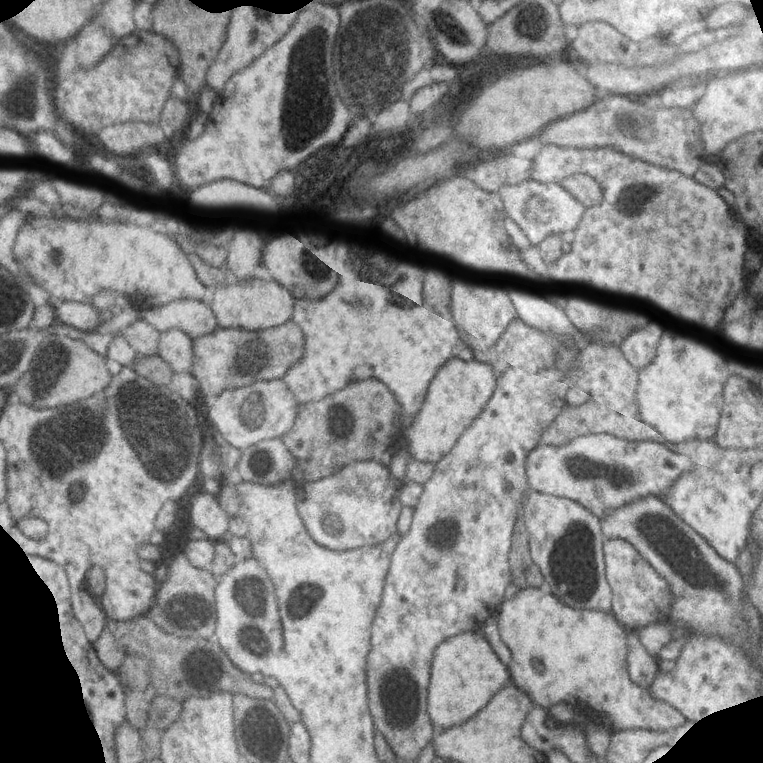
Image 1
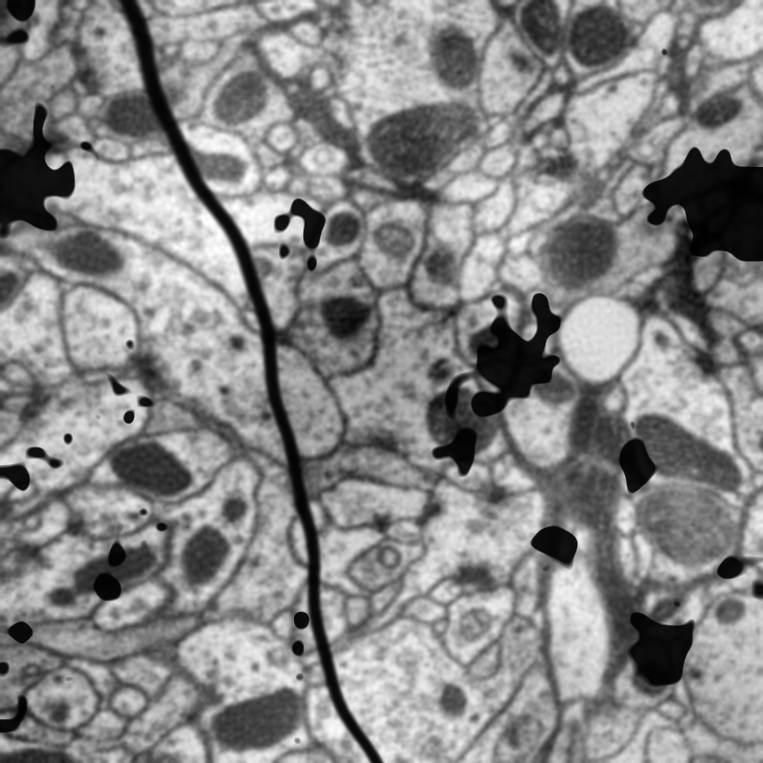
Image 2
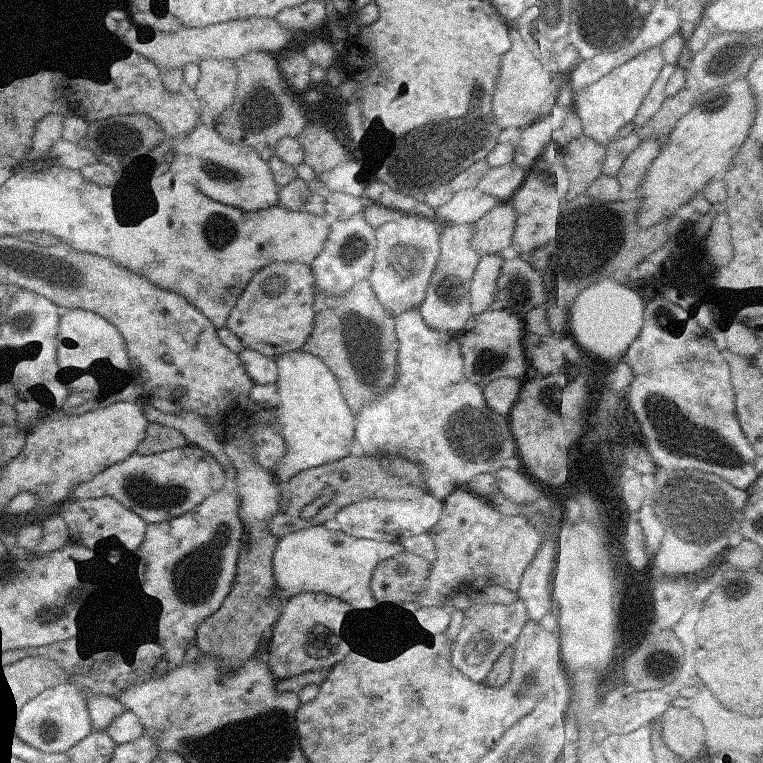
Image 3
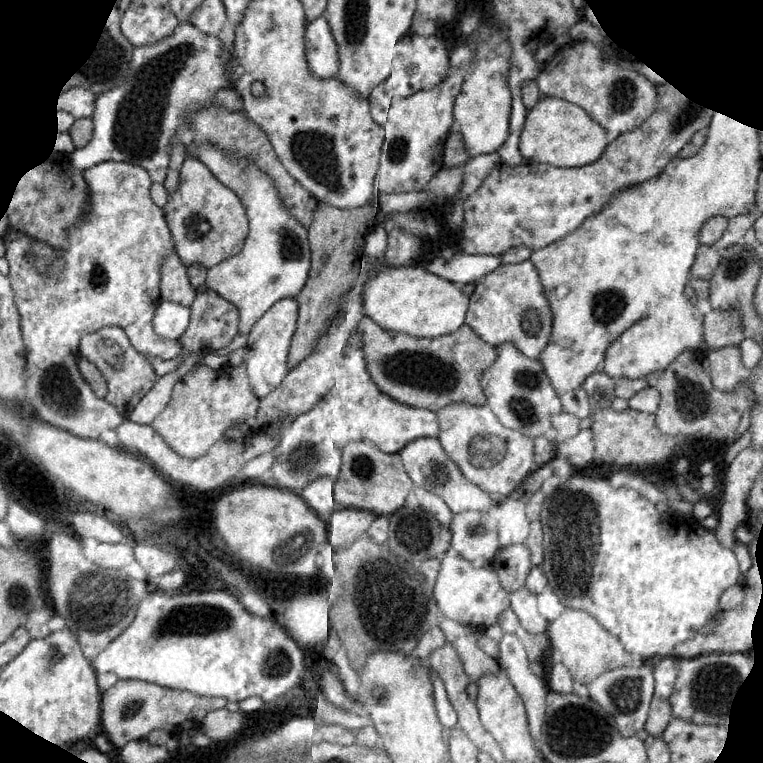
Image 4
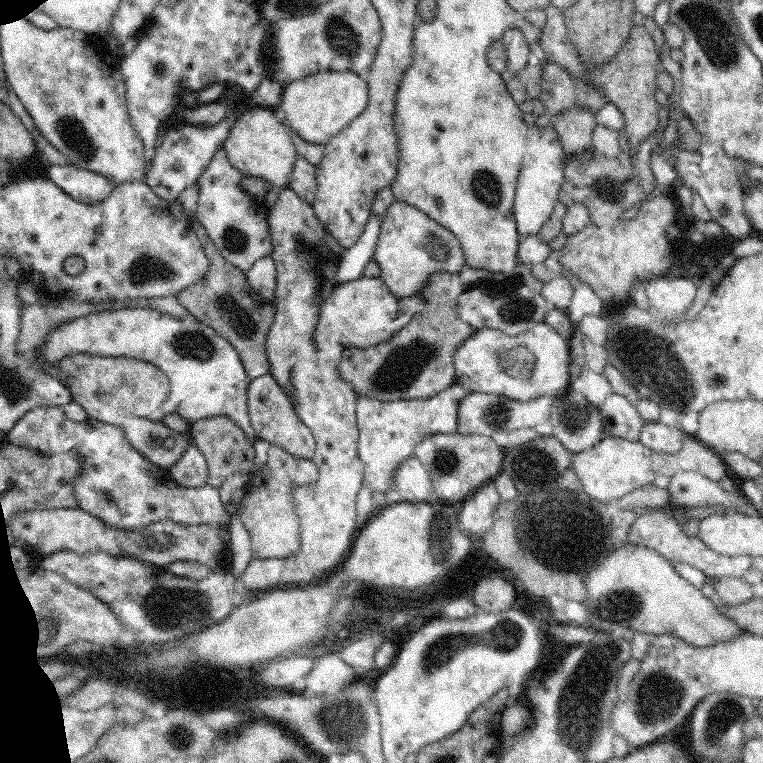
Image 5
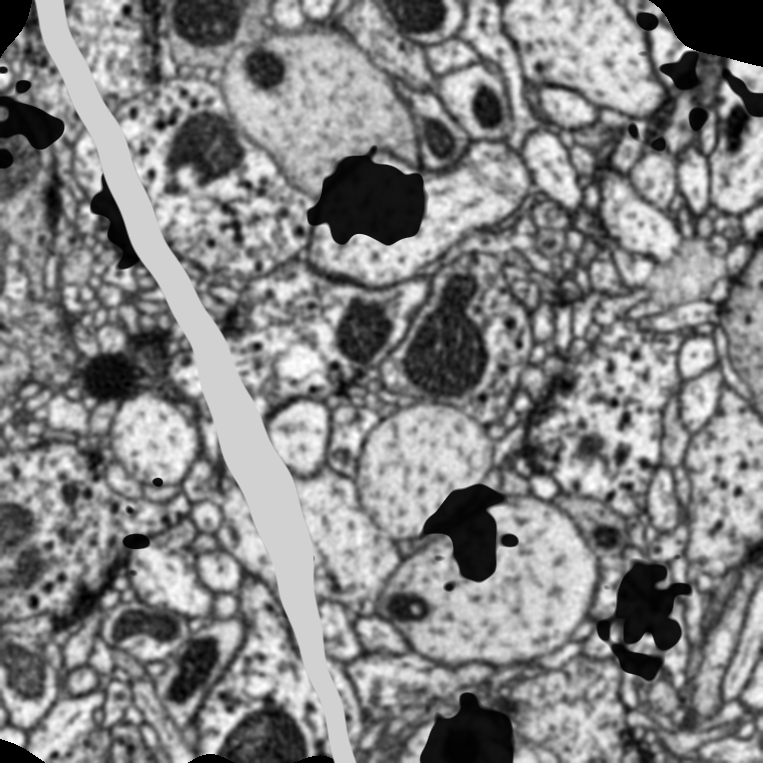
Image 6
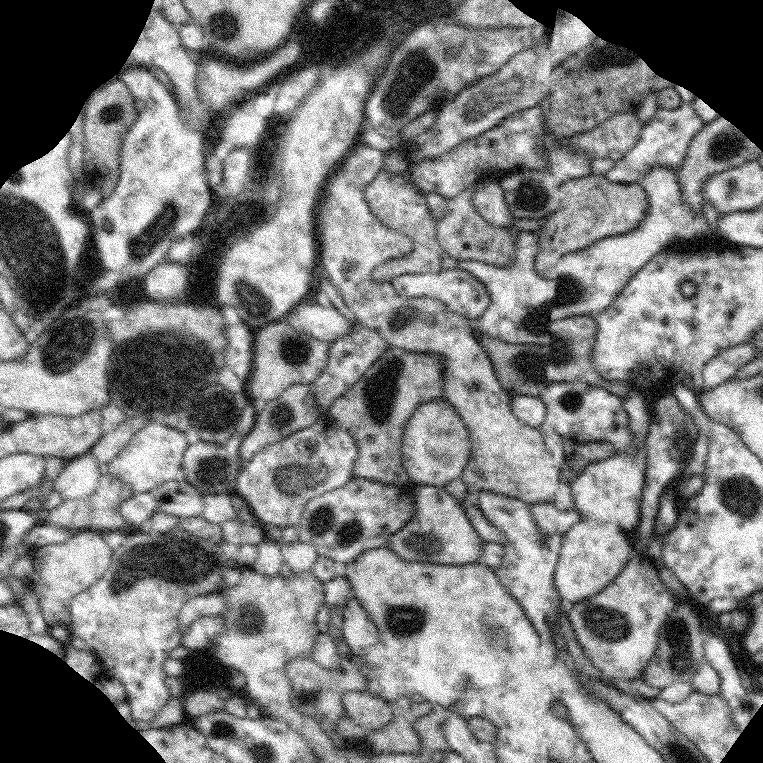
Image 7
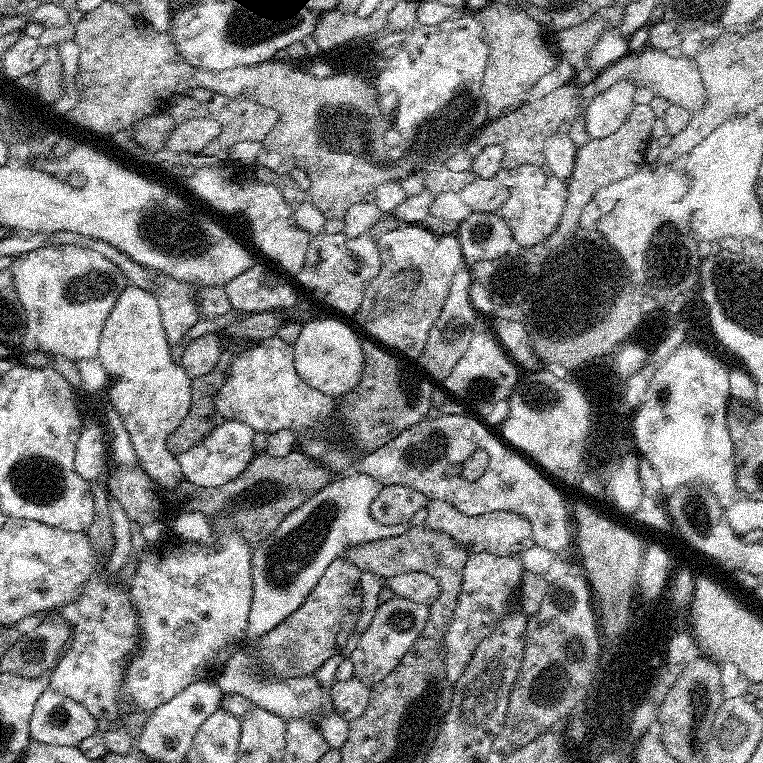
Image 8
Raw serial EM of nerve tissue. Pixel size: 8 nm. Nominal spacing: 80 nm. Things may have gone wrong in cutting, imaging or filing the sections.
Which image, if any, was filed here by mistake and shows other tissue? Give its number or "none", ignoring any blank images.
6

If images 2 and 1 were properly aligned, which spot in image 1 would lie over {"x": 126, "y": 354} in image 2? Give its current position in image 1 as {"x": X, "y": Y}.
{"x": 478, "y": 636}

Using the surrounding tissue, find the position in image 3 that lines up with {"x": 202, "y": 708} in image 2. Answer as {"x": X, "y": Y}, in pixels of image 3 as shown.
{"x": 191, "y": 729}

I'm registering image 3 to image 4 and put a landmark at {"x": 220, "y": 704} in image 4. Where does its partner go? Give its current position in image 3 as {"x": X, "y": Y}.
{"x": 726, "y": 354}

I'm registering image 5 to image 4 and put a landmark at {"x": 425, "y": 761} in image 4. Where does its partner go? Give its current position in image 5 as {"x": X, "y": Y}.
{"x": 706, "y": 619}

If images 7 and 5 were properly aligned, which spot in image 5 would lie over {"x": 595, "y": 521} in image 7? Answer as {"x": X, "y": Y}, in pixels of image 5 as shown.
{"x": 293, "y": 137}

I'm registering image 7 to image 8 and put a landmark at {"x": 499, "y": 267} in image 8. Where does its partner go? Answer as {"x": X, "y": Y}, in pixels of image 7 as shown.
{"x": 216, "y": 430}

